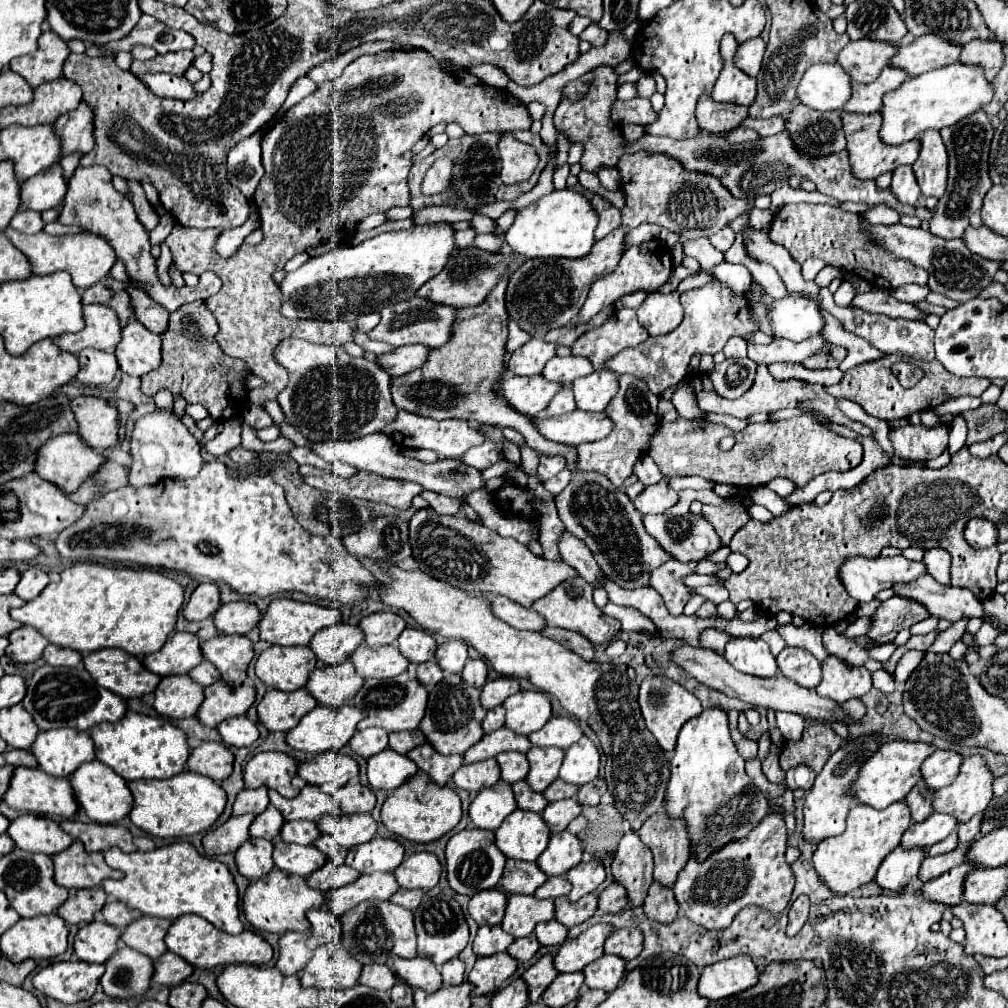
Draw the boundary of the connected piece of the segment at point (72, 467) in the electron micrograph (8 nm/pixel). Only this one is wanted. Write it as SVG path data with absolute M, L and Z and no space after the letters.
M66 433L66 435L52 437L44 445L44 449L40 449L38 461L36 461L36 475L44 477L46 481L52 481L54 485L60 485L68 493L74 493L88 477L96 475L104 463L106 463L106 457L96 453L78 433Z

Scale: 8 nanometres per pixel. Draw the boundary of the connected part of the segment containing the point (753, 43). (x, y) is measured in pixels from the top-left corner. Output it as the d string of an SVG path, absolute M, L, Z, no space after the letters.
M762 37L748 39L746 43L742 43L742 45L738 47L738 53L736 53L736 67L744 69L744 73L756 77L758 71L760 71L760 67L762 67L764 51L766 51L766 43L762 41Z

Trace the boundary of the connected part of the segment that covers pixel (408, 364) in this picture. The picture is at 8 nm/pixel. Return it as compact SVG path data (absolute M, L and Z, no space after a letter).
M404 345L398 347L394 353L380 355L378 363L386 369L390 377L400 377L404 373L410 373L414 369L420 369L430 355L430 347L426 345Z

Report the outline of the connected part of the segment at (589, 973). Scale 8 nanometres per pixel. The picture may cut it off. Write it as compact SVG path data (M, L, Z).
M604 955L592 961L592 965L584 967L586 985L590 989L602 989L608 993L618 987L624 975L626 975L626 961L612 955Z

